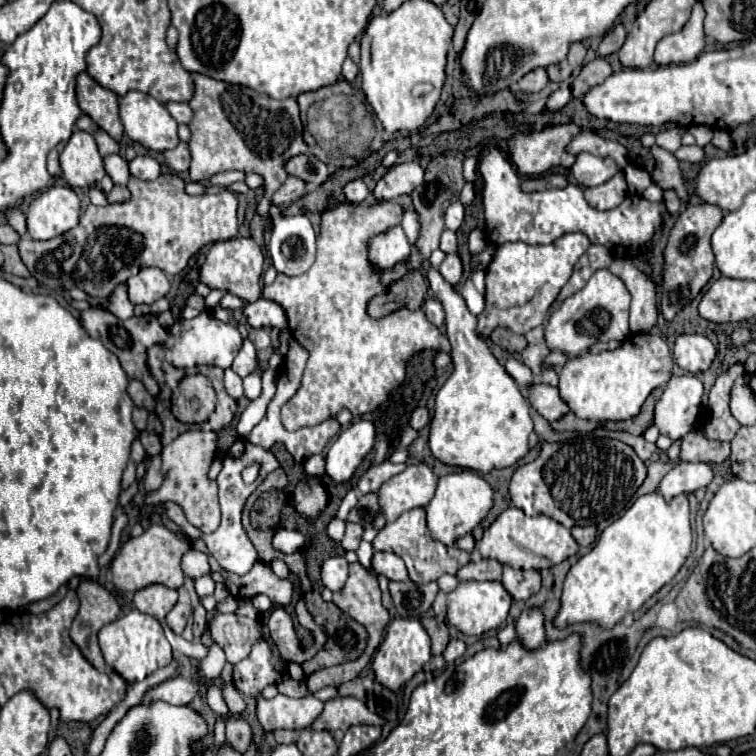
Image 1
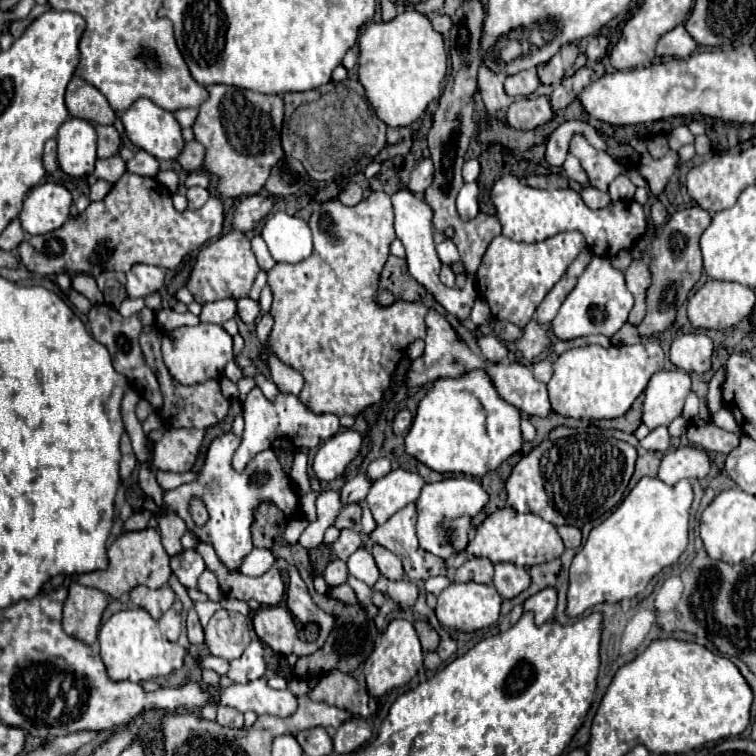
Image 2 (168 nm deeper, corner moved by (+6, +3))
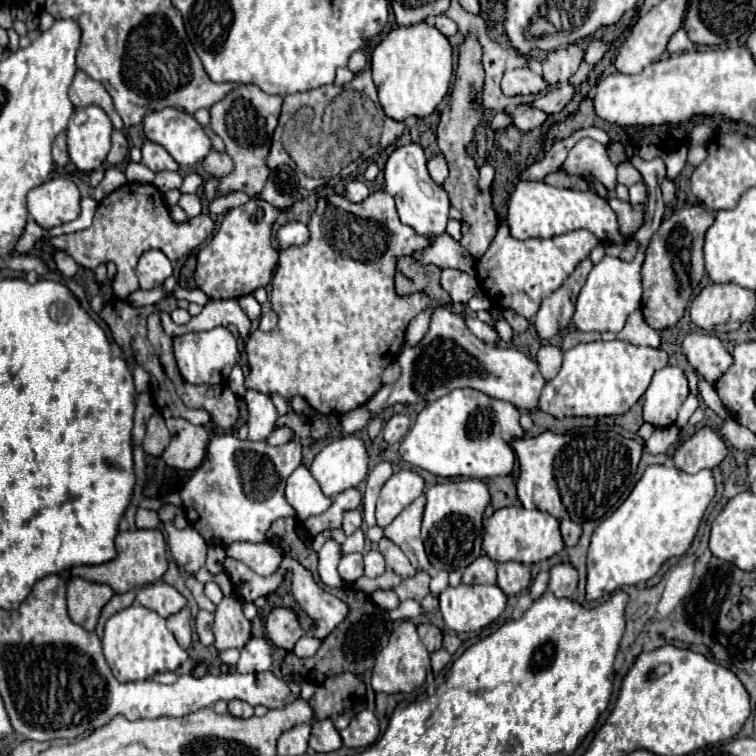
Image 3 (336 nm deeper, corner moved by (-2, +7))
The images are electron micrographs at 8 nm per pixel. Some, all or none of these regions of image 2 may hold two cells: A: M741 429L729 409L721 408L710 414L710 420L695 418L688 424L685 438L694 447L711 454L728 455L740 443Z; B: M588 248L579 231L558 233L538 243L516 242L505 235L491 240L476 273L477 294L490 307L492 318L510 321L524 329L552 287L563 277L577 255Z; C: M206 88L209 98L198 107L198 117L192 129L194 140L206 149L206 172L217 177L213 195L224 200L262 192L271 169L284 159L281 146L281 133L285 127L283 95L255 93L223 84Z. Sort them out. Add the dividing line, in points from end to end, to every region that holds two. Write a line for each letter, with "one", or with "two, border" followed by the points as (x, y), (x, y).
A: two, border (710, 419), (715, 425), (740, 434)
B: one
C: one

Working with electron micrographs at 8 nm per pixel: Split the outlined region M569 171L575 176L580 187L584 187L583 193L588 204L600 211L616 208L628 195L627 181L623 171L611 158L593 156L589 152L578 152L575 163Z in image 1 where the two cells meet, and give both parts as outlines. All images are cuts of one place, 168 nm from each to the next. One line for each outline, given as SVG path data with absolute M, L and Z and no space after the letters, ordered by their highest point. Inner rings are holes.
M578 152L575 163L569 171L575 176L580 187L595 187L605 184L620 172L611 158L593 156L589 152Z
M618 172L605 184L595 187L584 187L583 193L588 204L595 209L604 211L616 208L628 195L624 172Z

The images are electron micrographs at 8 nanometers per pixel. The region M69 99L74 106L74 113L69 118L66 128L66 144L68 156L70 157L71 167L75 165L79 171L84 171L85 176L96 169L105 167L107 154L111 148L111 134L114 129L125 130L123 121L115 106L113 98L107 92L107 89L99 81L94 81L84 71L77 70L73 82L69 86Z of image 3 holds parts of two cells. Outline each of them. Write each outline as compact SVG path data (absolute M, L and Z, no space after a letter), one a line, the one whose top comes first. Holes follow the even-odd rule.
M76 71L75 78L69 86L68 96L74 108L87 107L88 105L101 107L107 113L114 129L125 130L121 116L117 113L113 98L107 89L99 81L91 79L84 71Z
M101 107L74 108L66 128L71 167L75 165L79 171L84 171L85 176L105 167L113 130L113 124Z

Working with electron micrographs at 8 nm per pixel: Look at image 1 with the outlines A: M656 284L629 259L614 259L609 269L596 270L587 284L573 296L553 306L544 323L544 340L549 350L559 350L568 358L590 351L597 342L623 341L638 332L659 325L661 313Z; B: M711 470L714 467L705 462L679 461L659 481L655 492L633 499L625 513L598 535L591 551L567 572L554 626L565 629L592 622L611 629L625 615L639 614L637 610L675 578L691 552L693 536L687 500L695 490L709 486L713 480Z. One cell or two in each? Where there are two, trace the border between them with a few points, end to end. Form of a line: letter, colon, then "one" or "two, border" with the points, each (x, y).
A: two, border (607, 269), (622, 281), (630, 295), (628, 317), (630, 332)
B: two, border (656, 492), (666, 500), (671, 499), (678, 493), (684, 493), (689, 497)

